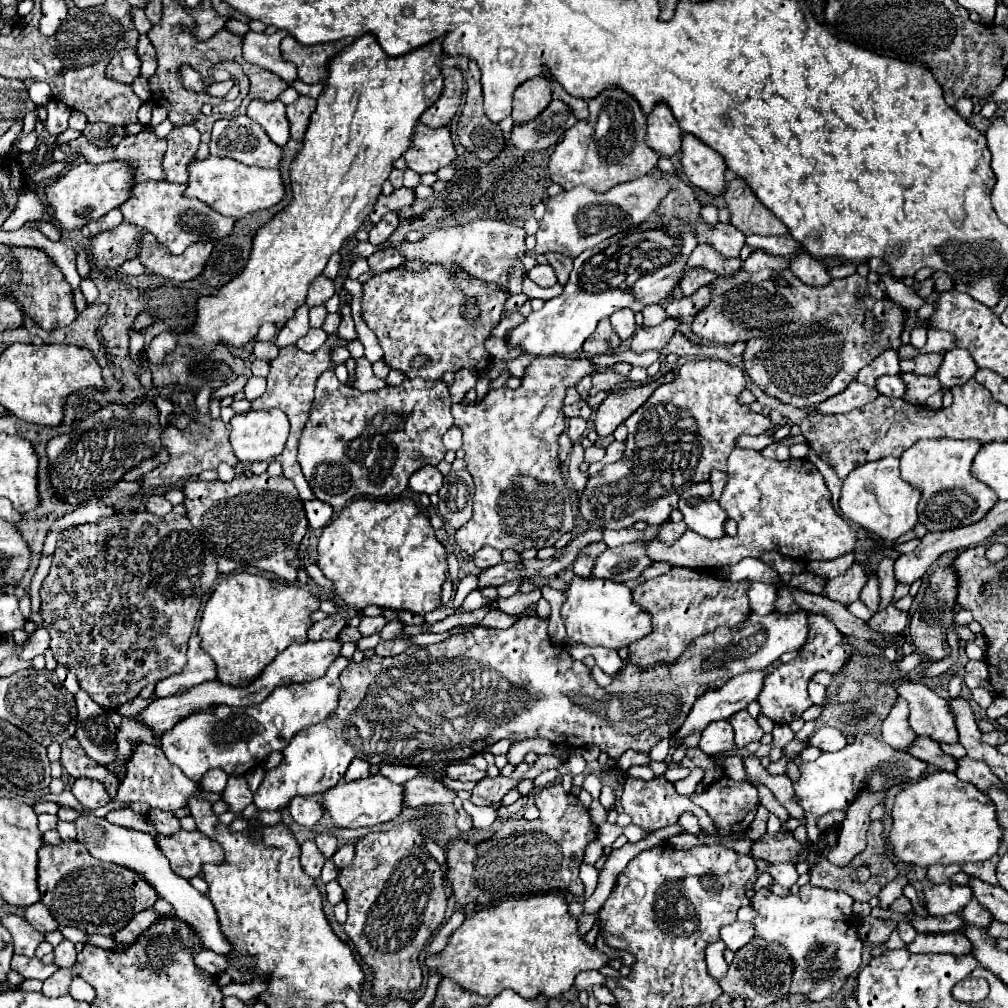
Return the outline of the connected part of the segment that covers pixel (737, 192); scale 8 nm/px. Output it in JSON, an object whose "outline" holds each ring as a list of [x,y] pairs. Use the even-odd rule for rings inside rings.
{"outline":[[[734,178],[726,188],[726,204],[730,210],[730,222],[746,236],[784,236],[788,228],[756,198],[752,188],[742,180]]]}

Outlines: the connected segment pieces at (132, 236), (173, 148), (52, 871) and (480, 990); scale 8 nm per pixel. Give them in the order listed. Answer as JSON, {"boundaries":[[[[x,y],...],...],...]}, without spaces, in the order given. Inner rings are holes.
{"boundaries":[[[[122,222],[112,230],[100,232],[98,236],[90,238],[94,264],[98,268],[118,268],[126,260],[136,258],[140,248],[140,236],[144,234],[146,232],[142,228],[136,228],[130,222]]],[[[178,126],[168,136],[168,150],[164,154],[164,172],[168,182],[186,184],[188,164],[200,144],[200,132],[194,126]]],[[[64,842],[60,846],[42,846],[38,864],[38,886],[48,912],[64,926],[76,926],[88,934],[112,936],[120,932],[132,916],[156,904],[156,890],[144,884],[130,868],[104,864],[90,856],[80,842]]],[[[554,892],[554,894],[528,896],[528,898],[518,898],[518,900],[504,900],[504,902],[500,902],[498,906],[478,910],[476,914],[468,916],[468,918],[464,920],[464,924],[452,934],[448,946],[446,946],[438,956],[432,956],[432,958],[424,960],[424,964],[428,966],[428,970],[436,968],[436,970],[440,970],[440,974],[442,974],[444,978],[452,978],[452,980],[456,980],[462,988],[466,988],[466,990],[470,990],[470,992],[476,992],[476,994],[480,994],[480,996],[494,998],[494,996],[498,996],[504,988],[510,988],[510,990],[518,992],[522,998],[532,1000],[532,998],[536,998],[536,996],[540,996],[540,994],[542,994],[544,998],[558,998],[560,994],[568,992],[568,990],[574,986],[574,978],[576,978],[580,972],[584,972],[584,970],[600,970],[602,966],[606,966],[606,964],[608,964],[610,960],[614,960],[614,958],[620,958],[620,956],[618,956],[618,954],[604,954],[604,952],[600,952],[596,946],[590,946],[590,944],[586,942],[586,938],[578,932],[578,920],[568,914],[568,900],[566,900],[566,896]]]]}

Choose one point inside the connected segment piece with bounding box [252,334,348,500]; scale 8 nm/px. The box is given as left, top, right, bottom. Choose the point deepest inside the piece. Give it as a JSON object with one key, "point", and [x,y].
{"point":[293,375]}

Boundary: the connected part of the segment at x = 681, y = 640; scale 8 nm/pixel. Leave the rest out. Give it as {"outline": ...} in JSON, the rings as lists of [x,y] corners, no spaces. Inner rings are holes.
{"outline":[[[672,568],[668,574],[648,580],[632,590],[636,604],[652,614],[652,634],[630,646],[632,664],[644,668],[656,662],[676,660],[686,646],[700,634],[714,632],[718,626],[736,626],[750,614],[748,604],[750,582],[728,582],[718,580],[706,570]]]}

